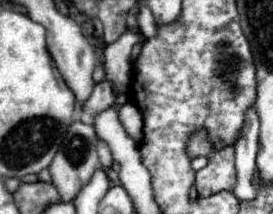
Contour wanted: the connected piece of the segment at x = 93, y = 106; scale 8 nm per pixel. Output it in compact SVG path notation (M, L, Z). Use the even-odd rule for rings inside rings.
M101 82L93 88L91 96L83 102L83 108L81 108L81 122L85 124L93 124L95 116L101 114L103 110L111 108L115 104L115 98L113 98L113 88L109 86L109 82Z

